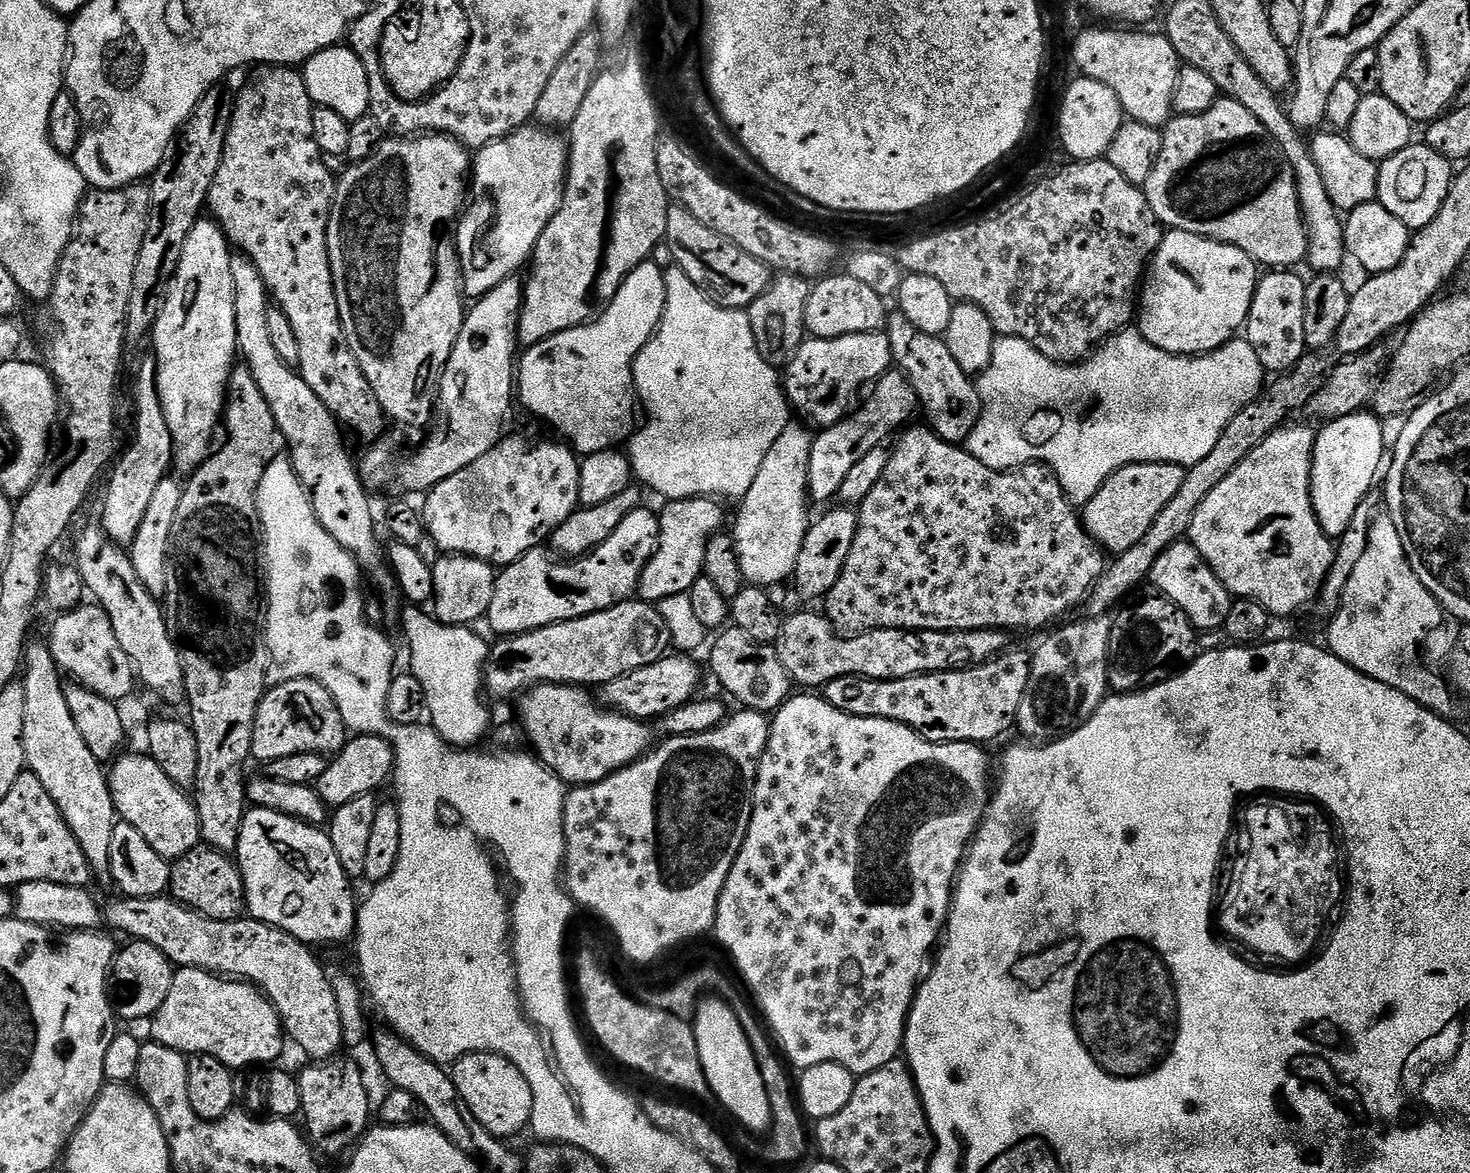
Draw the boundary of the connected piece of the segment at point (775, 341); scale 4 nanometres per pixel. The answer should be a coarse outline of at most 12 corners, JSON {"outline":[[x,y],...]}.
{"outline":[[780,274],[746,310],[773,366],[806,339],[812,284]]}

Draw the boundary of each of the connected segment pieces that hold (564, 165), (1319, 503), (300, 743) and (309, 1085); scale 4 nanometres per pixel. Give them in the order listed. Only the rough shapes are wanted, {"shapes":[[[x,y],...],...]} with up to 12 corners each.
{"shapes":[[[525,126],[475,153],[454,228],[465,297],[529,263],[568,144]],[[1361,410],[1325,423],[1311,500],[1333,540],[1375,487],[1383,421]],[[316,680],[260,699],[260,762],[344,749],[342,714]],[[359,1066],[298,1072],[302,1121],[317,1153],[355,1149],[374,1116]]]}

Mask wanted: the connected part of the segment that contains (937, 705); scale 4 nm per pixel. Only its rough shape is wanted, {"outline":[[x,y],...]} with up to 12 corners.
{"outline":[[1032,658],[901,680],[834,678],[822,695],[930,742],[1016,728]]}

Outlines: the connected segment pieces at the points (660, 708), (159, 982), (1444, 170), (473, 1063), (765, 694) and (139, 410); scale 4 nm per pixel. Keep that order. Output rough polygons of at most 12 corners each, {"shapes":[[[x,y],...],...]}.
{"shapes":[[[688,654],[603,685],[609,709],[652,722],[689,704],[700,668]],[[141,940],[117,951],[108,1002],[147,1021],[170,994],[172,961]],[[1423,142],[1379,161],[1378,202],[1409,230],[1446,202],[1453,161]],[[493,1052],[451,1065],[462,1102],[490,1134],[531,1125],[522,1070]],[[735,626],[711,641],[717,682],[754,712],[794,688],[775,647]],[[155,359],[132,380],[136,437],[115,461],[102,527],[131,545],[173,467]]]}

